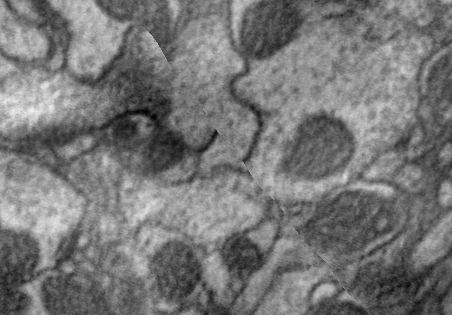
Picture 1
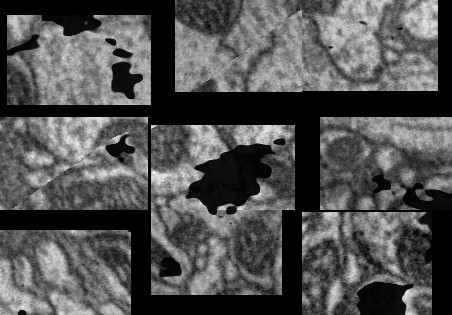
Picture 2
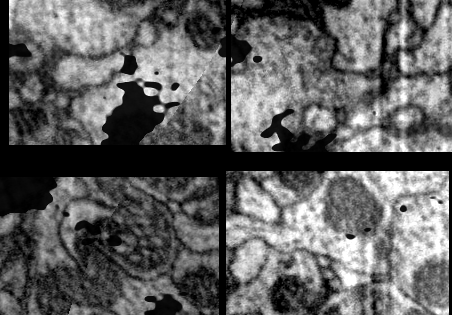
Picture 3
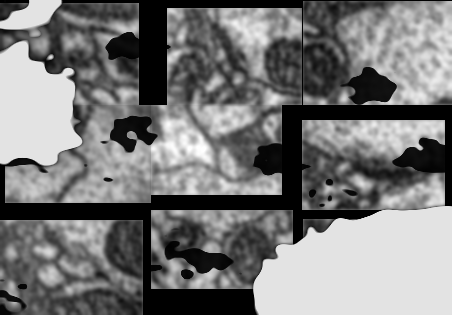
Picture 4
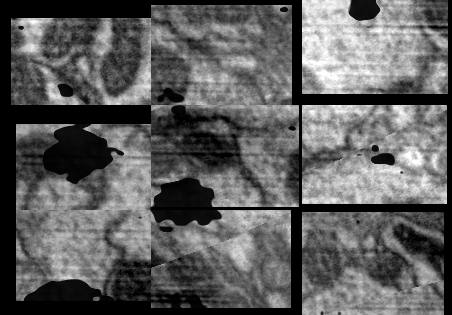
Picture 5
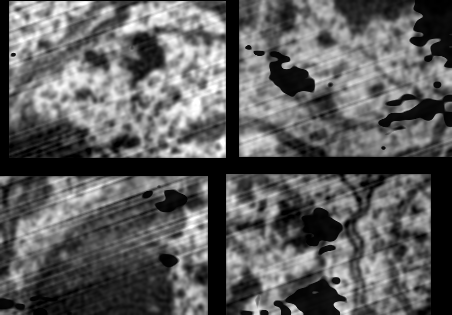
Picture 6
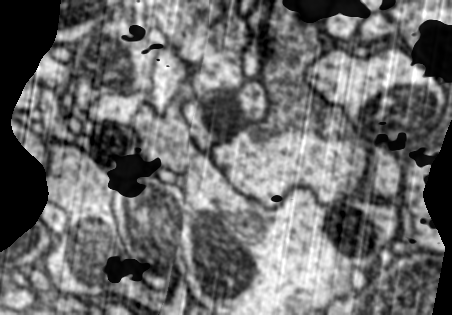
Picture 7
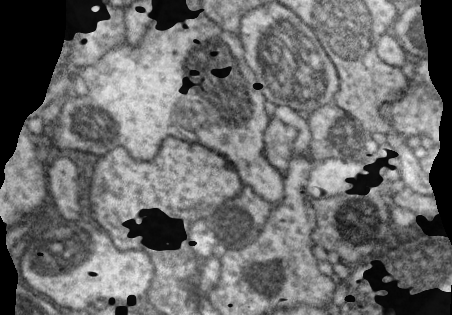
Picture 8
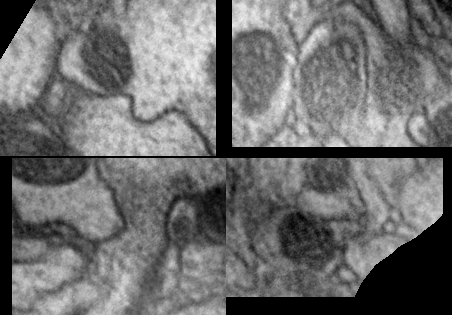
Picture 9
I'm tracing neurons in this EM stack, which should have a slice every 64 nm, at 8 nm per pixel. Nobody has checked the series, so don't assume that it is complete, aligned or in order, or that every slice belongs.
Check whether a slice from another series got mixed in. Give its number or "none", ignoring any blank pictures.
6

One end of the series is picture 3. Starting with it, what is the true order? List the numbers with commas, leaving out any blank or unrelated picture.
3, 8, 7, 9, 1, 4, 2, 5

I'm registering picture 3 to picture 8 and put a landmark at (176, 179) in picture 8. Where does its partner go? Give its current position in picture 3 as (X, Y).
(261, 92)

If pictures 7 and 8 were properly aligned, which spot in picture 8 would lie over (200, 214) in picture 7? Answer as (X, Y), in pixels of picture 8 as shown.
(241, 118)

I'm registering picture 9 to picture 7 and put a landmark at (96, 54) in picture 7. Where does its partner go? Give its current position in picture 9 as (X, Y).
(313, 263)

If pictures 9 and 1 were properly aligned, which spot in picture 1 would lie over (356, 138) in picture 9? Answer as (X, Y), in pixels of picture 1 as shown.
(284, 246)

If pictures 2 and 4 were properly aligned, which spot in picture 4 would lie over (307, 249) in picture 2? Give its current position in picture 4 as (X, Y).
(175, 54)

